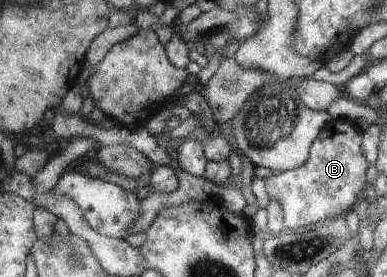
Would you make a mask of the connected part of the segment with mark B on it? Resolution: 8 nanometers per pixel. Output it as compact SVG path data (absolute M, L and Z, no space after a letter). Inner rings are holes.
M333 120L323 128L323 133L315 140L310 150L310 158L304 166L291 171L268 177L265 180L265 190L270 200L276 200L284 208L286 229L289 232L301 232L317 227L322 221L334 218L338 214L348 212L356 200L362 196L366 188L366 172L370 164L362 154L363 131L353 121Z

